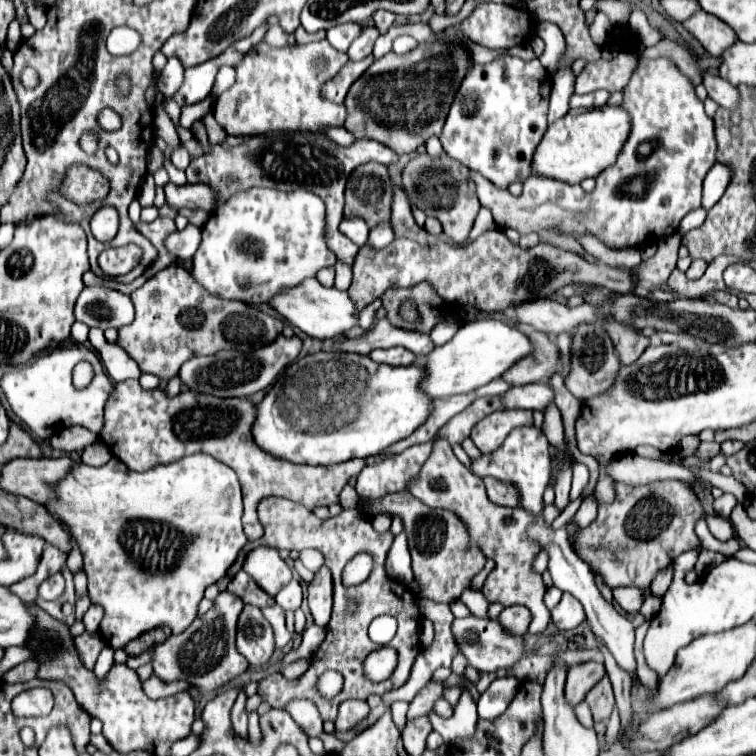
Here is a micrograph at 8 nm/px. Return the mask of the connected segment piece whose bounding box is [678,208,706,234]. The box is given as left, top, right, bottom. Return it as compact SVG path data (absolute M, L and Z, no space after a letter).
M704 208L692 210L690 214L686 214L686 218L682 218L678 232L680 232L680 234L686 234L688 230L694 230L694 228L702 226L702 222L704 222L704 220L706 220L706 210L704 210Z

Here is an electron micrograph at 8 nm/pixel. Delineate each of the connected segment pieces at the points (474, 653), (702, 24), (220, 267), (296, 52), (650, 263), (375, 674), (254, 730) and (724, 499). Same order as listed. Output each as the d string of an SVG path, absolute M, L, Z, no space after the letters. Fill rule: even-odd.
M472 618L454 620L452 634L454 634L454 640L458 644L458 650L468 658L468 662L476 670L494 672L498 668L508 668L522 658L522 650L524 650L522 638L510 638L510 634L506 634L502 630L498 620L472 620Z
M704 10L688 18L684 22L684 28L692 32L712 56L720 56L726 48L730 48L738 40L734 30L726 22L722 22L720 18L714 18L712 14L706 14Z
M248 188L232 194L222 206L218 206L210 220L202 226L202 242L192 258L190 272L210 294L218 294L224 300L240 300L248 304L268 302L278 290L296 286L304 278L314 278L318 270L336 264L334 252L326 246L324 238L326 218L324 202L306 190L272 190L272 188Z
M328 40L312 42L306 46L294 44L284 48L252 48L242 66L236 68L236 84L222 92L214 104L216 122L234 136L254 136L266 132L318 132L320 126L342 126L346 110L342 104L322 100L320 90L326 80L338 74L348 62L344 52L330 46ZM316 58L324 58L324 68L314 66Z
M672 234L670 238L664 238L662 242L658 242L658 252L642 262L638 268L634 268L634 272L638 274L638 280L644 282L652 282L652 284L662 284L668 280L670 272L676 266L678 260L678 248L680 248L680 234Z
M382 646L368 655L364 672L372 682L382 682L394 672L396 664L398 664L398 652L390 646Z
M256 710L248 712L248 738L252 742L260 740L260 726L258 726L258 714L256 714Z
M722 494L720 498L714 500L714 512L722 518L728 518L734 506L736 506L736 498L732 494Z

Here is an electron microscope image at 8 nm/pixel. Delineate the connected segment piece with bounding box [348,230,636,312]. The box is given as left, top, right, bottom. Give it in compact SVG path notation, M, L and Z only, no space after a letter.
M500 230L484 232L476 240L458 248L450 244L422 248L408 238L396 238L390 246L386 246L386 250L378 252L366 250L366 246L362 246L352 270L354 278L348 294L358 310L374 302L390 286L410 288L422 280L430 280L430 284L446 302L458 306L468 304L486 312L506 310L526 300L556 298L556 290L572 282L592 282L620 294L632 292L636 286L636 276L630 270L610 268L602 262L590 264L574 252L548 244L538 244L532 250L522 250L520 246L514 246Z

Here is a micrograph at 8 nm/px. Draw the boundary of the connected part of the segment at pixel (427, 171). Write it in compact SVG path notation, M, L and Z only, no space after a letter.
M420 152L404 166L402 186L404 186L404 192L410 200L410 204L420 208L426 216L440 220L444 234L452 242L464 244L468 240L474 218L480 210L476 186L470 178L470 168L466 168L460 162L454 162L454 158L450 158L448 154L442 154L440 158L434 160L426 152Z

